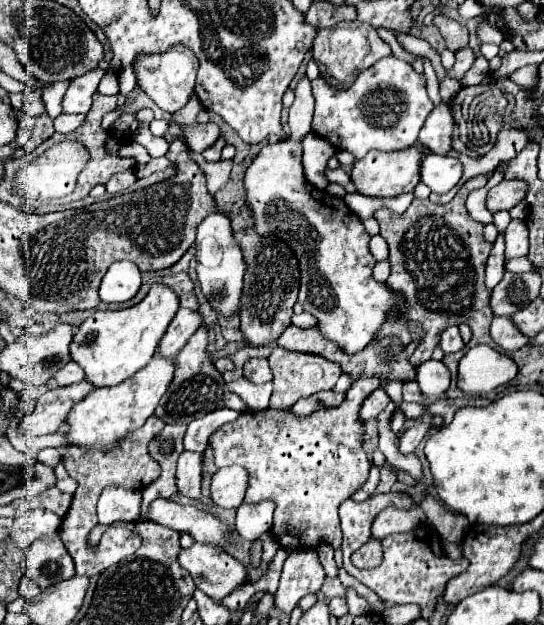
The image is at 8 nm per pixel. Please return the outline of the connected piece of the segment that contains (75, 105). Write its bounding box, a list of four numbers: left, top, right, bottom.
[63,68,105,113]

